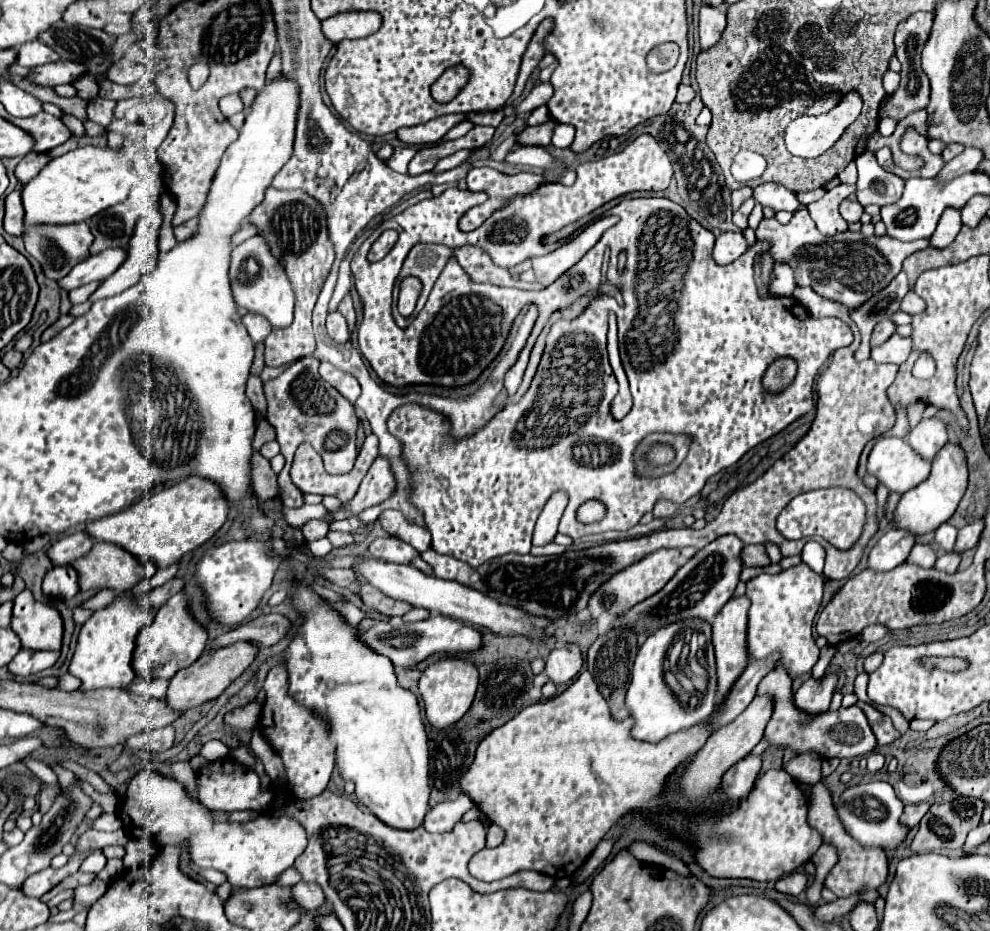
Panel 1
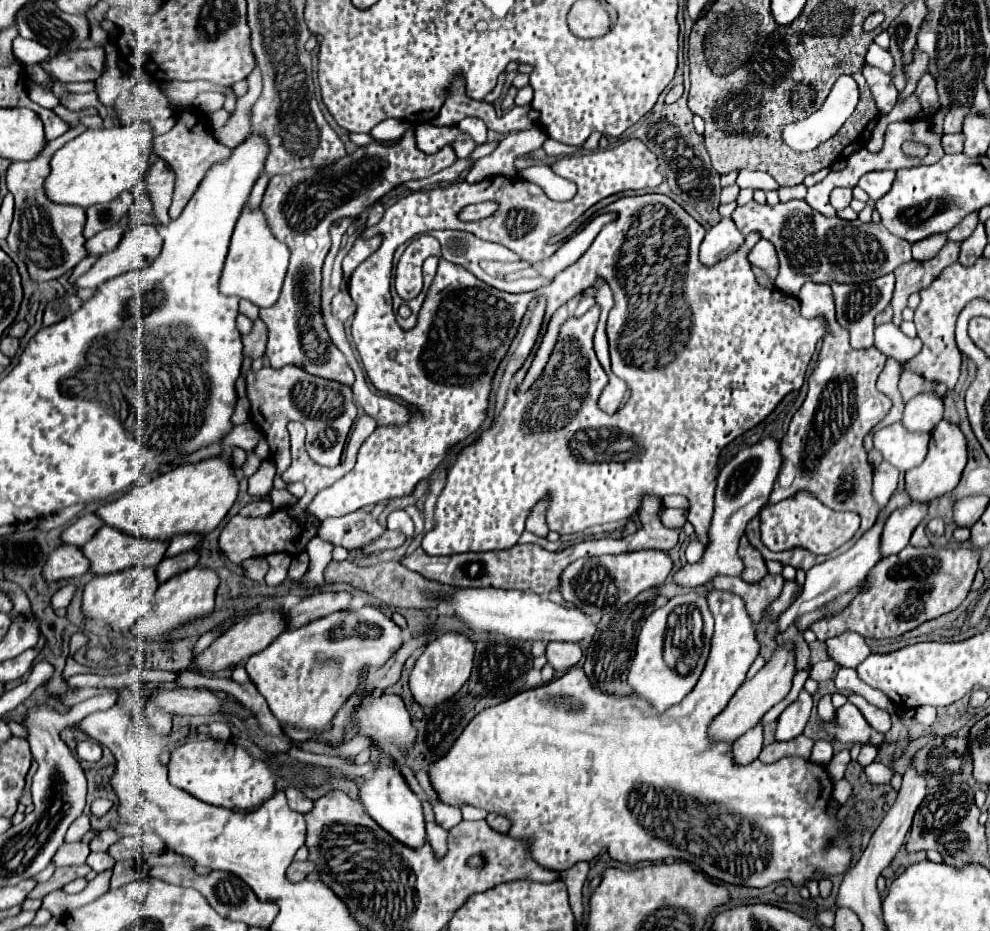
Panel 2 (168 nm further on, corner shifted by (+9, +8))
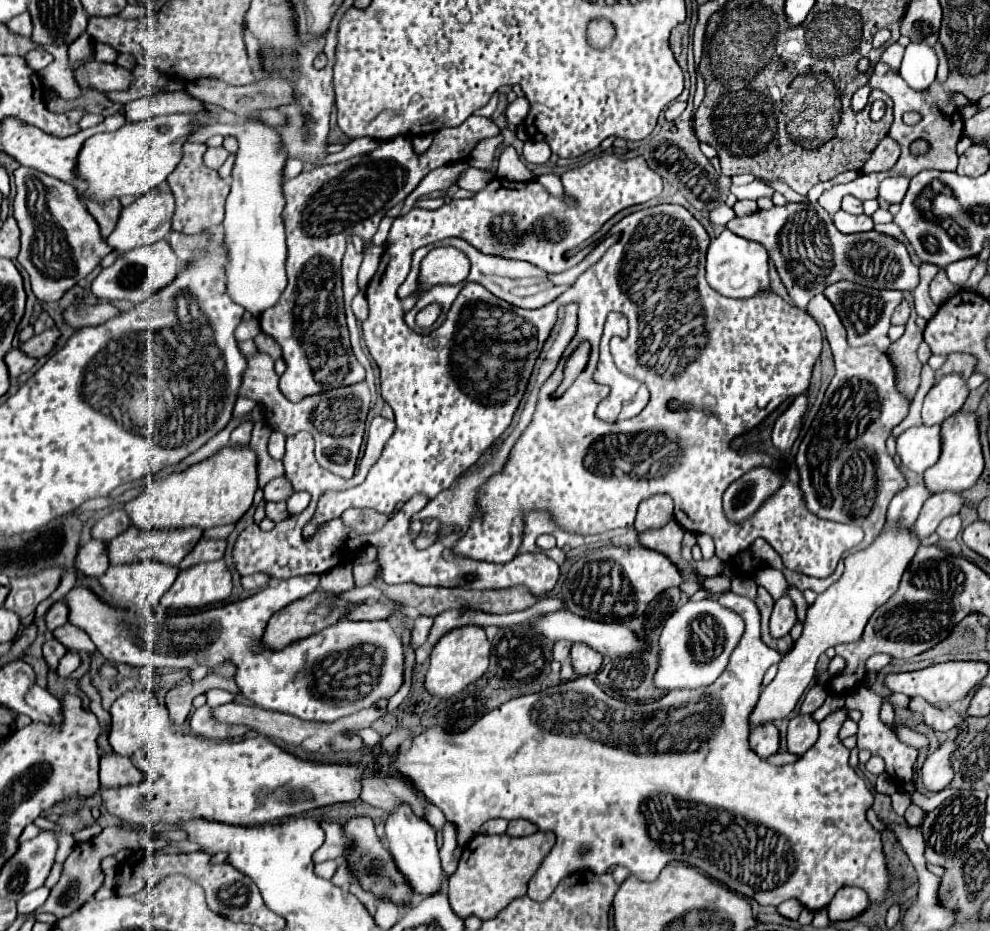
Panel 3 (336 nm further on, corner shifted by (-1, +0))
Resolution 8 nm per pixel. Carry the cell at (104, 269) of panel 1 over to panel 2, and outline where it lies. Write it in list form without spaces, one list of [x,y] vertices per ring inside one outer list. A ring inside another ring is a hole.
[[[122,225],[108,227],[108,229],[96,233],[94,237],[90,237],[90,239],[86,241],[86,253],[88,253],[88,255],[96,255],[96,257],[110,253],[112,249],[118,247],[118,243],[120,243],[120,239],[122,239],[122,233],[124,233]]]

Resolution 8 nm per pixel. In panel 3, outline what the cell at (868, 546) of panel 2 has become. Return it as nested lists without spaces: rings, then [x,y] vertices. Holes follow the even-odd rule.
[[[916,483],[916,485],[908,485],[906,489],[902,489],[890,503],[888,507],[888,517],[886,523],[892,523],[898,519],[902,519],[908,527],[914,525],[914,521],[918,519],[918,513],[924,505],[924,501],[930,497],[930,489],[924,483]]]

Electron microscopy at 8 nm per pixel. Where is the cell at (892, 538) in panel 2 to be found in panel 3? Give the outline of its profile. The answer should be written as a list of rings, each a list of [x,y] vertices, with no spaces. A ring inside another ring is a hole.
[[[942,491],[942,493],[934,493],[922,507],[920,511],[920,517],[918,521],[914,523],[912,531],[918,539],[924,539],[928,537],[930,533],[936,531],[938,523],[948,517],[948,515],[954,515],[962,509],[964,505],[964,499],[958,495],[958,493],[952,493],[952,491]]]

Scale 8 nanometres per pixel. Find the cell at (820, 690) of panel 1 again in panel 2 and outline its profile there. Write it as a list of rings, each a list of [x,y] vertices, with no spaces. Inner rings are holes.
[[[802,689],[798,699],[794,703],[790,703],[778,717],[776,741],[790,741],[790,739],[798,737],[804,731],[810,711],[812,711],[812,695],[806,689]]]

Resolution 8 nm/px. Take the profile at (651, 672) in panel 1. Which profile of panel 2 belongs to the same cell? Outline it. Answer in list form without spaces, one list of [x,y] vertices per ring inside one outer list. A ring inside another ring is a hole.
[[[688,593],[688,595],[678,595],[678,597],[672,597],[662,609],[656,609],[642,625],[642,631],[638,635],[638,645],[636,645],[636,655],[632,659],[632,667],[628,671],[628,685],[634,689],[634,693],[642,699],[646,699],[652,707],[656,707],[658,711],[666,711],[670,709],[672,705],[678,705],[692,689],[694,685],[698,683],[698,677],[700,677],[706,663],[700,659],[700,665],[686,677],[680,677],[674,669],[670,669],[664,659],[662,659],[662,649],[664,649],[664,633],[666,633],[666,617],[670,615],[670,611],[674,611],[678,605],[684,605],[684,603],[692,603],[698,607],[698,597],[696,593]]]

